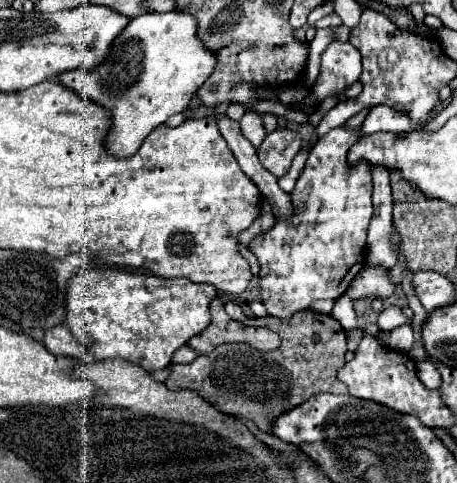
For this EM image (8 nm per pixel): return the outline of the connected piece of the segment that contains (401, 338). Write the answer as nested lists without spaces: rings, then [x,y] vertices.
[[[403,325],[403,327],[393,329],[393,331],[389,333],[389,341],[387,341],[389,347],[407,353],[407,351],[411,349],[411,345],[413,345],[413,341],[409,339],[409,333],[411,333],[411,327],[409,327],[409,325]]]

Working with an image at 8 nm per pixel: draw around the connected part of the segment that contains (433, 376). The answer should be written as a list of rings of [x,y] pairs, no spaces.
[[[421,361],[417,363],[417,375],[423,381],[425,387],[439,387],[441,385],[441,373],[435,369],[435,365],[431,361]]]

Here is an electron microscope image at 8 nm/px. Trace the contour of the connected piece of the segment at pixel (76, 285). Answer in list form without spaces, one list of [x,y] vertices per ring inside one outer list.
[[[91,267],[73,276],[67,293],[67,325],[75,337],[89,345],[95,359],[121,357],[125,361],[141,365],[145,371],[163,369],[171,363],[171,355],[185,345],[193,335],[201,333],[209,323],[209,303],[215,299],[217,289],[213,285],[193,283],[185,277],[163,279],[155,275],[129,273],[119,268]]]

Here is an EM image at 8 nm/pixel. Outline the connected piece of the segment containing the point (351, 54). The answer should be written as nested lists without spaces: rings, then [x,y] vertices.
[[[333,41],[321,57],[321,75],[313,85],[317,99],[343,93],[361,75],[361,53],[349,41]]]

